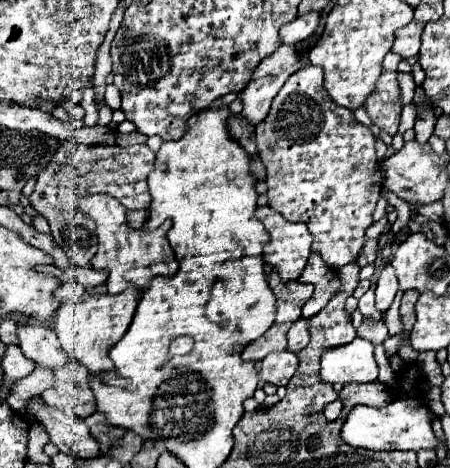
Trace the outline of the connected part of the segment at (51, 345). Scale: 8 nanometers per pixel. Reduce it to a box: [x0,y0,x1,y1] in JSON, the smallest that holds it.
[18,325,70,371]

